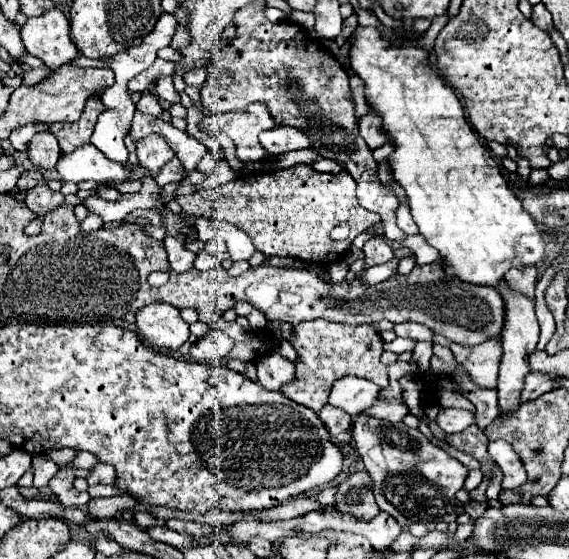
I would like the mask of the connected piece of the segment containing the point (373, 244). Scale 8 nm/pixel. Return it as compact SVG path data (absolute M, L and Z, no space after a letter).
M376 235L376 237L372 237L364 247L362 247L362 251L364 251L364 269L362 271L358 271L356 275L362 275L366 269L370 269L370 267L374 267L374 265L380 265L380 263L386 263L386 261L390 261L392 257L394 257L394 251L384 243L384 237L382 235Z

